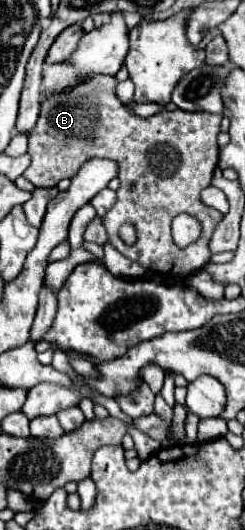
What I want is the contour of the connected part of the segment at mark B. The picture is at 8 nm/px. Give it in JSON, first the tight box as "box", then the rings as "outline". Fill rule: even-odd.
{"box":[22,78,222,278],"outline":[[[94,78],[94,82],[86,82],[86,86],[78,86],[78,90],[70,90],[70,94],[60,94],[58,98],[46,98],[42,102],[40,118],[30,132],[30,146],[28,152],[32,154],[32,164],[22,174],[26,180],[30,180],[36,188],[54,188],[62,178],[72,178],[78,172],[78,166],[90,158],[110,158],[120,164],[120,188],[118,188],[118,200],[112,212],[108,212],[102,222],[108,232],[108,238],[112,246],[124,254],[126,258],[140,262],[144,268],[150,268],[164,276],[178,276],[186,278],[208,262],[210,250],[208,240],[214,232],[214,226],[222,220],[222,214],[218,214],[214,208],[208,208],[200,202],[200,192],[212,184],[212,174],[218,164],[218,144],[216,136],[220,132],[220,114],[186,114],[184,110],[162,110],[150,118],[134,116],[128,106],[124,106],[116,96],[116,78]],[[178,214],[190,214],[200,220],[202,234],[200,238],[186,246],[178,248],[170,234],[170,224]],[[130,222],[138,230],[138,242],[134,246],[126,246],[120,236],[118,228]]]}

